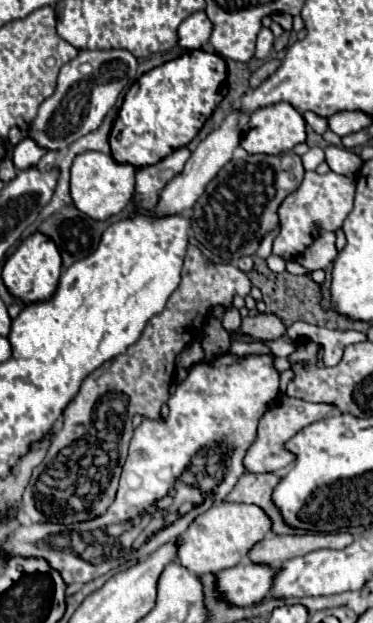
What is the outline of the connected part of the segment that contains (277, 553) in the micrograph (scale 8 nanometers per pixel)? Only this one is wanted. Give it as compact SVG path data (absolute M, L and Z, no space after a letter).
M268 533L264 541L258 541L250 551L248 559L256 565L276 567L286 559L306 555L316 549L344 549L352 543L350 533L316 533L316 535L276 535Z

